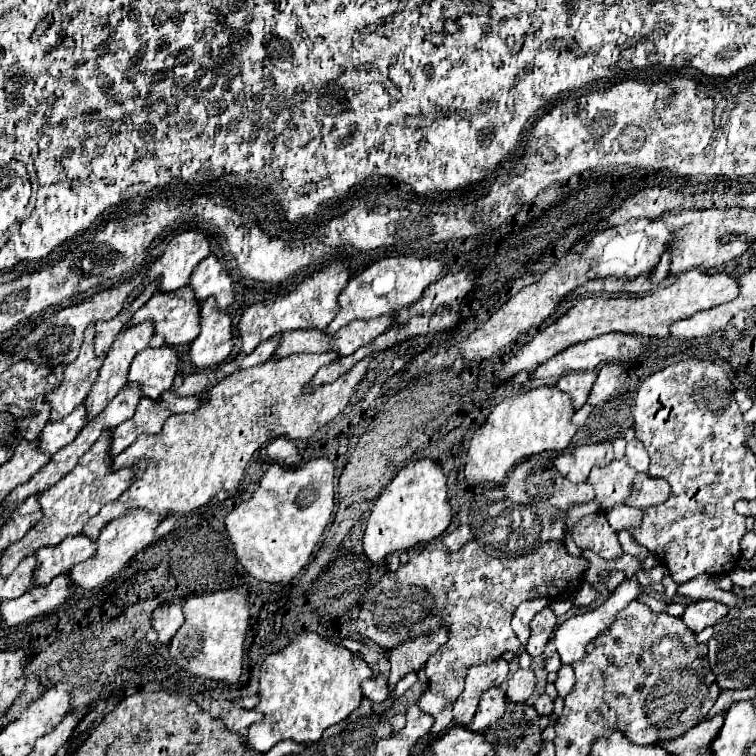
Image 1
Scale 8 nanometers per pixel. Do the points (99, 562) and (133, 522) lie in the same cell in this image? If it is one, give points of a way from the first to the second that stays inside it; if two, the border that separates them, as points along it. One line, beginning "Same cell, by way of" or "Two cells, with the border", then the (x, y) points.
Same cell, by way of (119, 543)

